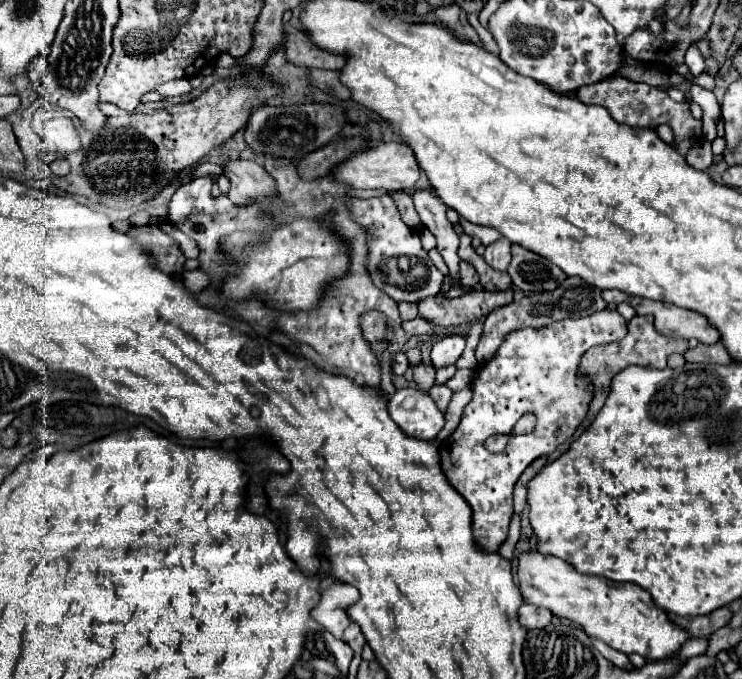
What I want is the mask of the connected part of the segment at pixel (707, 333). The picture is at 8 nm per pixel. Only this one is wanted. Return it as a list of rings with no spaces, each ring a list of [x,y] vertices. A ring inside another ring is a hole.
[[[617,289],[603,291],[603,297],[607,303],[615,303],[615,305],[631,303],[633,309],[637,311],[637,315],[653,315],[657,333],[661,333],[665,337],[683,337],[683,339],[695,337],[701,343],[719,341],[717,329],[711,327],[709,321],[695,311],[681,309],[681,307],[677,307],[673,303],[665,303],[665,301],[651,301],[651,299],[627,295]]]

